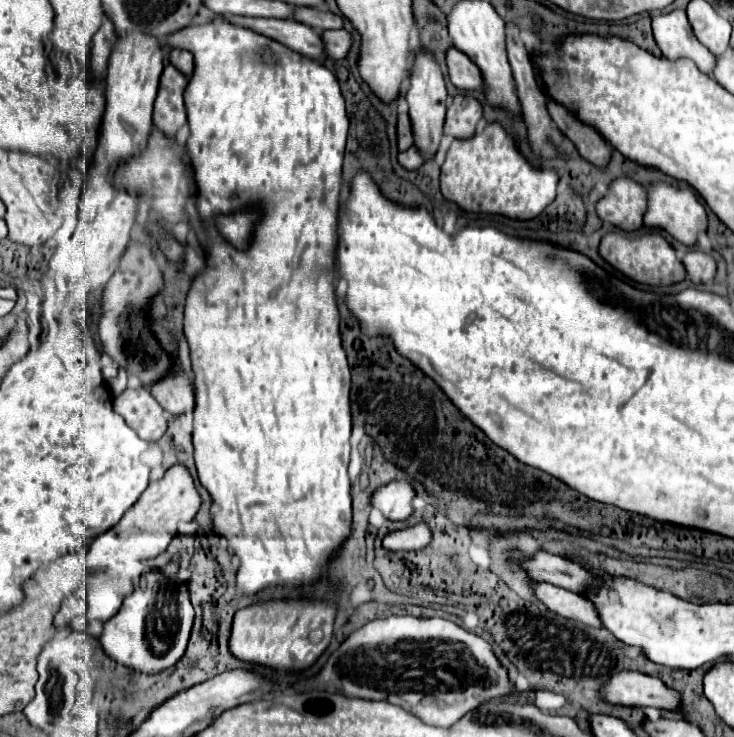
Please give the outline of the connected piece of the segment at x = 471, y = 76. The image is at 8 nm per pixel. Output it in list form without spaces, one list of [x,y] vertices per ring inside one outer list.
[[[456,48],[446,50],[446,66],[450,82],[460,90],[480,90],[482,88],[482,74],[476,66],[470,64],[470,58]]]

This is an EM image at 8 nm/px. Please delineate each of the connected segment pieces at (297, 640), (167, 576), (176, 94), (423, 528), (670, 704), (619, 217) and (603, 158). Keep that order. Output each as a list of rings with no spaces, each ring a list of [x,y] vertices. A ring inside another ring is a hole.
[[[270,600],[242,608],[234,616],[230,650],[236,658],[280,670],[304,670],[330,644],[336,602],[328,600]]]
[[[174,556],[164,568],[144,574],[134,580],[134,592],[124,598],[116,616],[112,616],[108,620],[108,624],[104,624],[104,638],[100,636],[100,644],[112,660],[116,660],[124,666],[132,666],[138,672],[156,674],[164,668],[174,666],[182,658],[188,638],[190,638],[192,622],[194,622],[194,608],[190,604],[190,594],[188,594],[186,582],[178,580],[178,568],[180,568],[180,558]]]
[[[172,64],[164,66],[158,96],[154,102],[154,128],[160,130],[166,138],[174,138],[176,132],[186,124],[186,110],[184,110],[184,90],[186,90],[186,76],[176,70]]]
[[[416,524],[406,530],[396,530],[384,538],[384,546],[390,550],[420,550],[432,540],[426,524]]]
[[[618,672],[602,688],[600,694],[612,704],[624,706],[652,706],[658,710],[680,708],[680,694],[666,686],[660,678],[652,678],[640,672]]]
[[[618,178],[612,184],[612,194],[604,196],[596,210],[598,216],[626,232],[634,232],[644,226],[642,218],[648,208],[648,192],[630,178]]]
[[[548,98],[548,112],[550,112],[552,120],[556,122],[556,126],[572,140],[572,144],[578,148],[580,156],[586,162],[594,164],[596,168],[608,166],[612,148],[604,142],[604,138],[600,138],[600,134],[594,128],[578,122],[574,118],[574,114],[570,114],[564,106],[556,104],[552,98]]]

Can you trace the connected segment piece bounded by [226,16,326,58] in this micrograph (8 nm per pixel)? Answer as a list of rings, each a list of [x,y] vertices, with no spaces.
[[[228,16],[228,22],[260,32],[290,50],[304,54],[308,58],[326,58],[324,44],[320,34],[296,20],[276,20],[276,18],[246,18],[246,16]]]

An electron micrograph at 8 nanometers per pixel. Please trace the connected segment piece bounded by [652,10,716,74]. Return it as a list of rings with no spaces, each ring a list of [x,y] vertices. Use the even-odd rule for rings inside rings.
[[[674,10],[652,18],[652,30],[662,56],[666,56],[668,60],[684,56],[694,60],[694,64],[706,74],[714,70],[716,56],[712,56],[712,52],[698,42],[690,28],[690,22],[686,20],[684,10]]]

